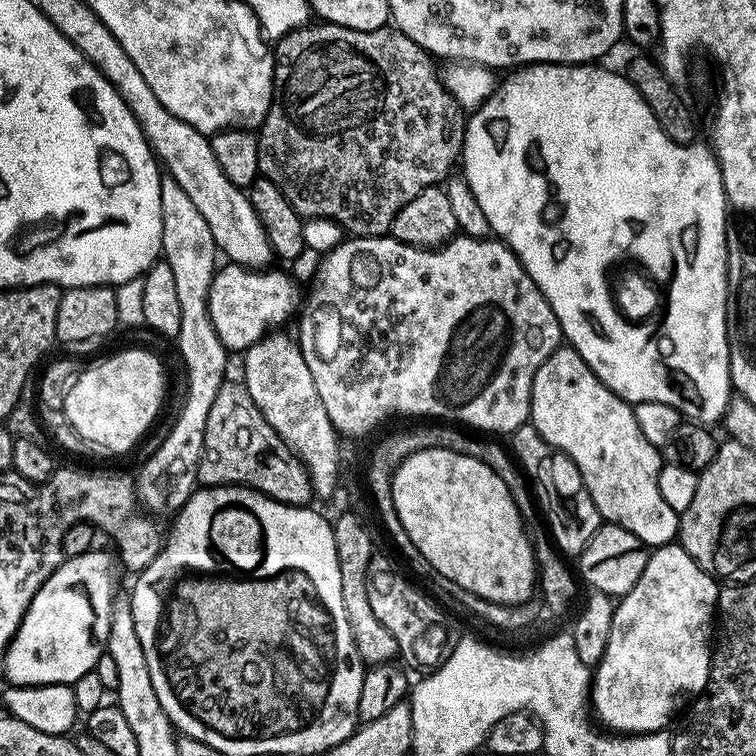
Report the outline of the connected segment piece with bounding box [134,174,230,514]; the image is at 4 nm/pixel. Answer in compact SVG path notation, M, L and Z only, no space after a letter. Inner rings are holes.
M164 174L160 178L162 194L162 253L163 263L170 266L174 273L174 290L178 294L178 306L182 310L182 323L178 325L178 334L174 344L180 351L180 360L184 363L184 372L188 375L188 389L184 392L184 405L168 432L168 437L156 448L156 453L135 473L136 499L144 504L149 513L175 514L192 497L198 487L196 475L198 462L204 445L206 418L210 418L210 406L218 398L218 390L226 382L230 353L222 346L214 322L210 322L208 295L210 282L218 267L218 249L214 234L210 234L210 225L202 218L194 201L182 191L182 186L174 178Z

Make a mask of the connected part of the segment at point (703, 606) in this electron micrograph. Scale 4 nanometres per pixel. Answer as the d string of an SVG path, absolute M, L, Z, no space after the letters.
M673 542L659 545L659 547L649 555L648 561L646 562L646 570L642 570L642 578L638 578L638 582L625 596L619 597L618 603L616 604L614 622L610 626L610 638L606 646L606 654L602 654L599 664L595 665L594 668L592 690L590 693L590 708L594 713L595 719L599 721L605 729L611 730L616 734L639 734L641 732L665 731L665 729L669 727L667 724L671 722L672 715L674 715L680 707L683 709L689 701L699 696L700 693L704 691L704 688L708 684L708 675L712 669L714 621L718 616L719 599L720 588L718 587L717 581L709 572L703 572L698 566L698 562L694 562L694 558L690 558L690 554L686 554L686 550L680 547L679 543Z

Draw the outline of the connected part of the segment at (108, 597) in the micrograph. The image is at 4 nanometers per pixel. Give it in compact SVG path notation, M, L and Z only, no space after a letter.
M80 550L75 556L69 556L63 564L59 564L54 570L54 574L50 574L50 578L46 578L43 586L36 591L34 598L30 602L30 606L26 610L26 614L22 618L22 622L18 626L18 630L14 634L14 638L8 643L6 654L2 657L4 664L4 676L8 679L9 685L20 685L22 687L30 687L37 684L66 684L75 685L76 681L82 680L87 672L93 671L100 656L105 655L108 635L110 634L109 618L111 616L111 606L115 601L114 580L112 578L112 560L114 564L114 556L111 551L96 552L97 550Z

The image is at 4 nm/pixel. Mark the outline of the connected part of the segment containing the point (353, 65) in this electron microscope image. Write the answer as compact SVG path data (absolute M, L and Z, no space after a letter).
M312 22L303 28L296 28L293 32L288 32L281 40L275 41L274 55L276 58L276 65L274 66L274 86L272 87L272 105L268 111L268 117L264 119L263 124L258 129L258 166L260 167L260 176L266 180L272 180L282 190L282 194L286 194L286 198L290 202L290 206L294 206L294 210L301 216L301 218L311 218L317 220L318 218L326 218L333 220L335 224L340 225L345 233L351 234L353 237L358 236L387 236L392 231L392 223L398 214L398 210L402 210L402 206L406 206L406 202L410 202L410 198L418 198L418 194L422 194L422 190L427 188L434 188L443 185L448 177L453 175L455 166L462 156L462 149L464 147L464 125L466 123L465 109L460 107L449 92L444 89L444 81L441 73L436 72L433 57L424 51L422 46L418 46L413 42L405 32L400 31L395 26L385 26L378 30L350 30L346 26L338 26L337 24L330 24L327 22Z

